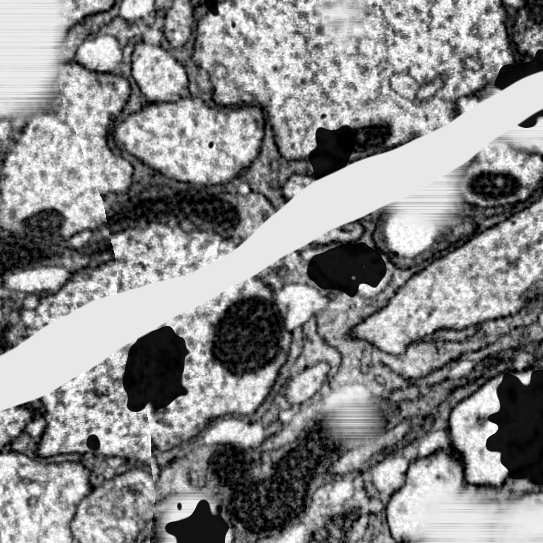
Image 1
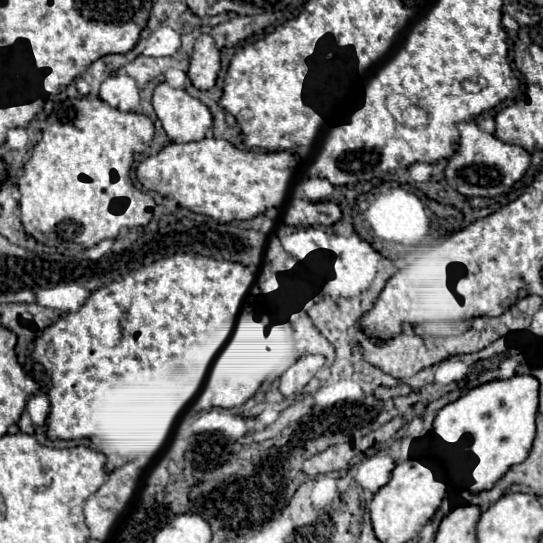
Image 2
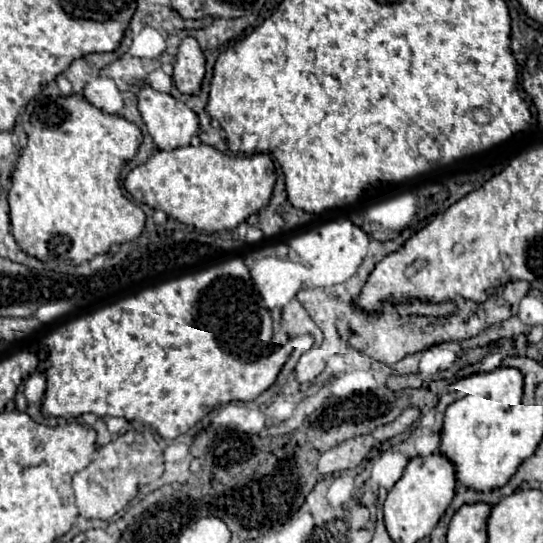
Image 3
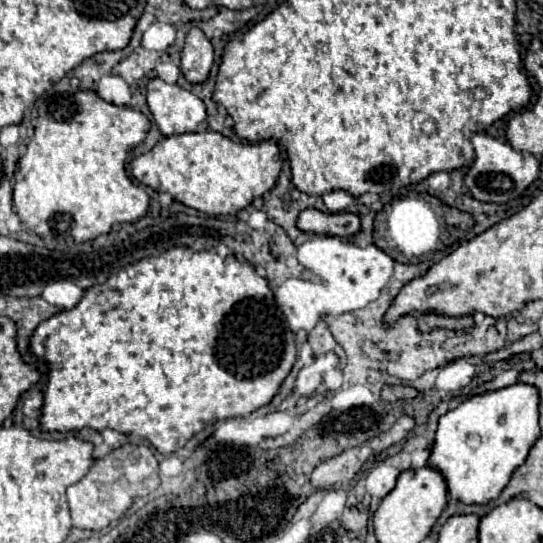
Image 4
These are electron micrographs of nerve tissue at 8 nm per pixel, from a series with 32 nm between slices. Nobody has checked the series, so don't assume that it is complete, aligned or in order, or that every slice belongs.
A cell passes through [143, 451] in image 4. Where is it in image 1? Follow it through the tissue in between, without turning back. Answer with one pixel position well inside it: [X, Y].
[109, 519]

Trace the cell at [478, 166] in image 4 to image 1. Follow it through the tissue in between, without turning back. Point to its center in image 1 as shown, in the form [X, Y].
[501, 176]

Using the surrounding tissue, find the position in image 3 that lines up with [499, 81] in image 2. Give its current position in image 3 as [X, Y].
[509, 110]

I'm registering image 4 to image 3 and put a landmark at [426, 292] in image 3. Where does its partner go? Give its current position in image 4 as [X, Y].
[447, 312]

